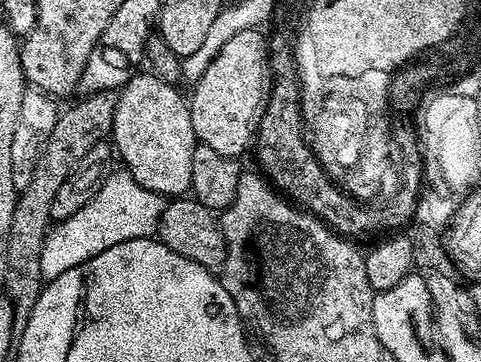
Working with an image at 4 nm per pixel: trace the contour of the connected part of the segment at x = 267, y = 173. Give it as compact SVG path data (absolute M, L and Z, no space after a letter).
M286 24L278 32L270 32L268 41L268 67L272 73L272 89L268 95L268 105L262 114L262 122L256 131L254 153L260 159L259 167L263 175L293 205L299 206L303 211L324 221L333 232L345 238L357 238L367 232L374 231L382 218L369 212L357 211L348 200L337 195L337 190L328 187L328 182L321 175L316 161L312 160L313 153L302 140L297 124L297 94L295 73L292 69L292 56L290 56L290 30Z

